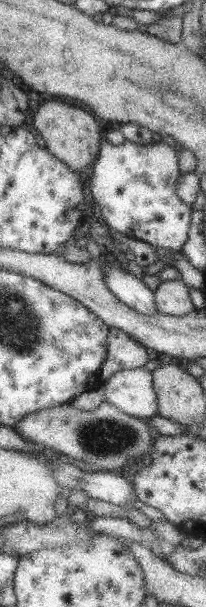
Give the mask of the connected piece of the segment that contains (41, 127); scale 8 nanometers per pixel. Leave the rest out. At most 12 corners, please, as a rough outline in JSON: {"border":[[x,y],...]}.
{"border":[[45,102],[31,128],[45,150],[80,175],[101,130],[84,109]]}

